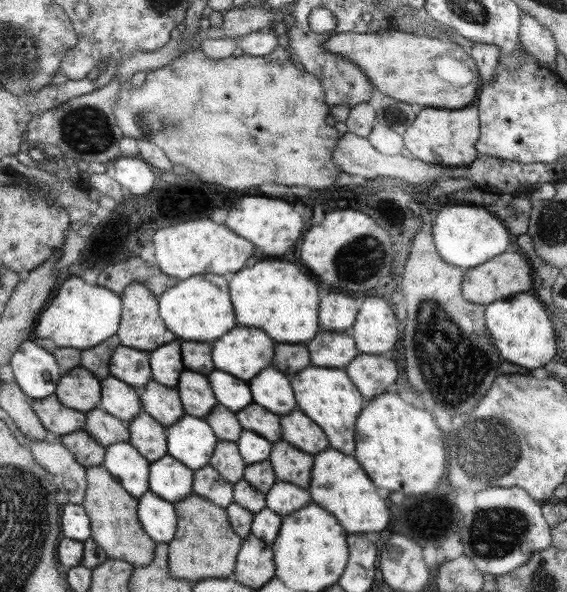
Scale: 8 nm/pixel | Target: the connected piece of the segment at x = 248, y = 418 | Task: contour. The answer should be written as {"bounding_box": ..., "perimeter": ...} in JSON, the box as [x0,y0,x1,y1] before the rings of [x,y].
{"bounding_box":[237,402,281,443],"perimeter":[[[252,402],[249,406],[238,410],[237,419],[244,429],[259,432],[259,436],[266,438],[271,443],[277,442],[281,438],[277,416],[261,405]]]}

